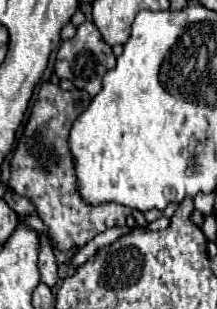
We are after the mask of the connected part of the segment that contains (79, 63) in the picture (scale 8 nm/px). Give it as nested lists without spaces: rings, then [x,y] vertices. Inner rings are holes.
[[[83,22],[77,28],[77,34],[69,40],[65,40],[57,52],[55,58],[55,74],[63,80],[71,80],[79,90],[85,90],[91,98],[101,90],[101,78],[103,74],[113,66],[113,52],[111,46],[107,46],[101,38],[101,32],[95,28],[93,22]]]

